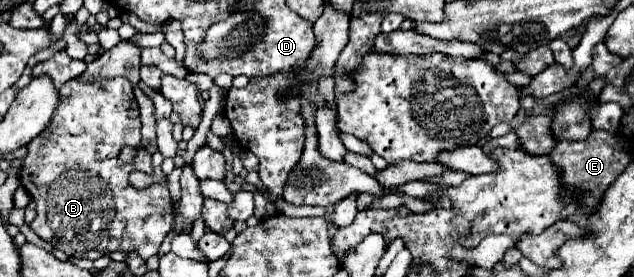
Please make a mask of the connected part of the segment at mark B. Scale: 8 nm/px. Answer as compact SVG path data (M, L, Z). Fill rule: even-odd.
M116 77L100 79L96 83L72 79L62 85L56 113L50 125L30 141L28 155L22 159L20 169L20 181L36 201L38 217L30 227L40 239L64 251L68 257L78 259L98 259L112 251L136 251L142 259L158 253L160 243L174 229L174 205L164 183L152 183L142 191L130 187L128 183L128 175L134 169L152 175L150 153L140 143L140 127L140 109L128 79ZM126 145L136 149L132 163L120 161L120 151Z

